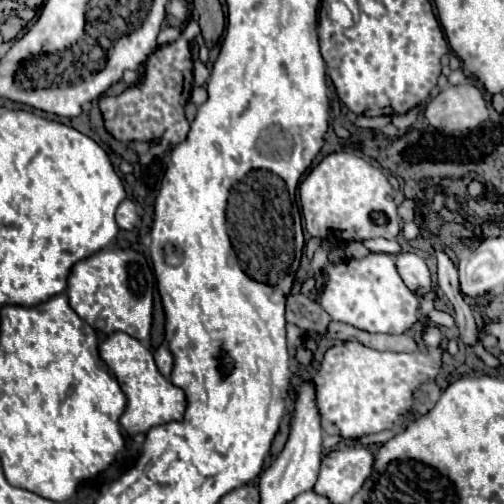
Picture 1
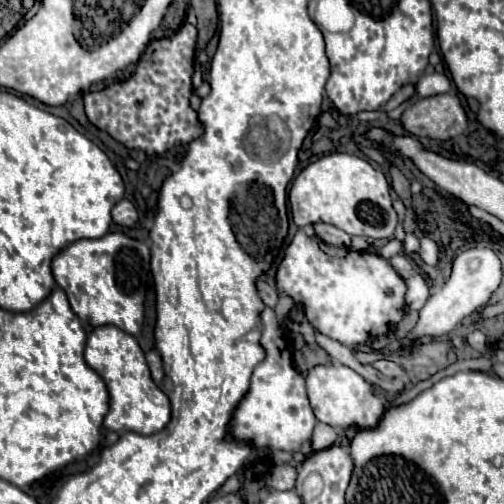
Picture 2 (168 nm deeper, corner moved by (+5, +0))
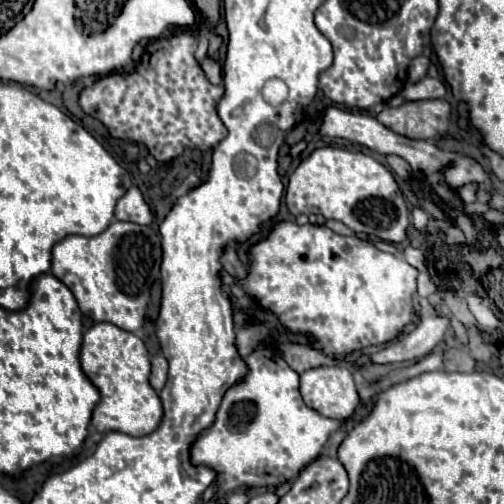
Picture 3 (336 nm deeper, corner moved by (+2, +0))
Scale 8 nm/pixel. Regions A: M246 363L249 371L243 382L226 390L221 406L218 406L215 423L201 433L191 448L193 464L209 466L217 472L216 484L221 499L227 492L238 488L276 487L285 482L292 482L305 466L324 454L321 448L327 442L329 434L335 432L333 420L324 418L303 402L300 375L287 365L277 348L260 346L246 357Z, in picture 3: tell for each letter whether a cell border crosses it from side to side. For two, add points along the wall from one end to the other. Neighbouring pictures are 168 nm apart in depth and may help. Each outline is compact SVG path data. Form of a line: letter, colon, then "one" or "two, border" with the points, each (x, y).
A: one

